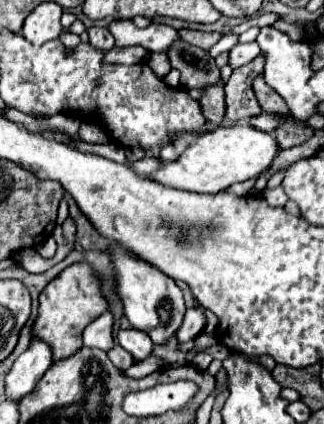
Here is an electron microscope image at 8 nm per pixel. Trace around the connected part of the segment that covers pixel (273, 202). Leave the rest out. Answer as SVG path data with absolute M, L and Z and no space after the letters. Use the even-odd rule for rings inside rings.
M277 187L277 189L265 189L263 191L263 197L265 197L265 201L271 207L285 207L285 203L289 201L289 197L283 193L281 187Z

